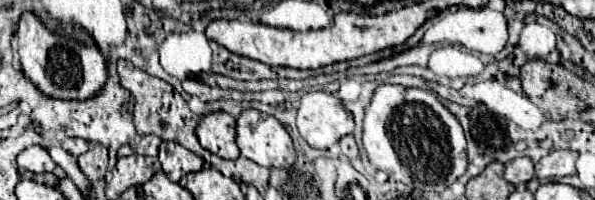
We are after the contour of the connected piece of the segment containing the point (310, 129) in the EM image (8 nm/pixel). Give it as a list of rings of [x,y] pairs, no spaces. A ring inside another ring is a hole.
[[[308,91],[298,105],[296,127],[310,147],[330,149],[354,131],[354,117],[332,93]]]

